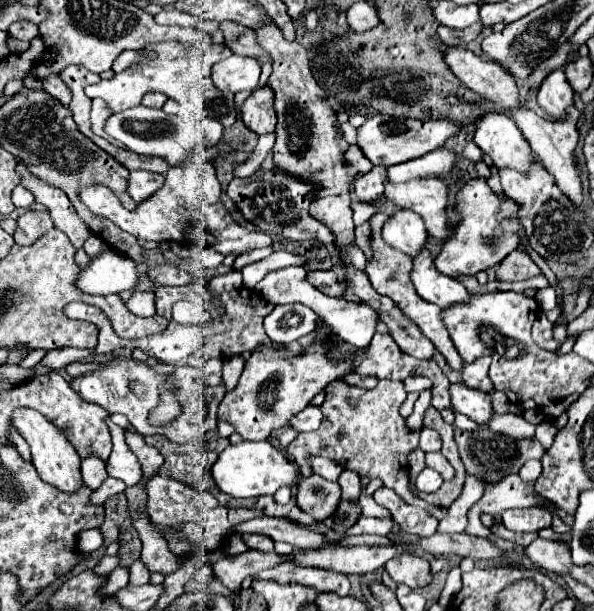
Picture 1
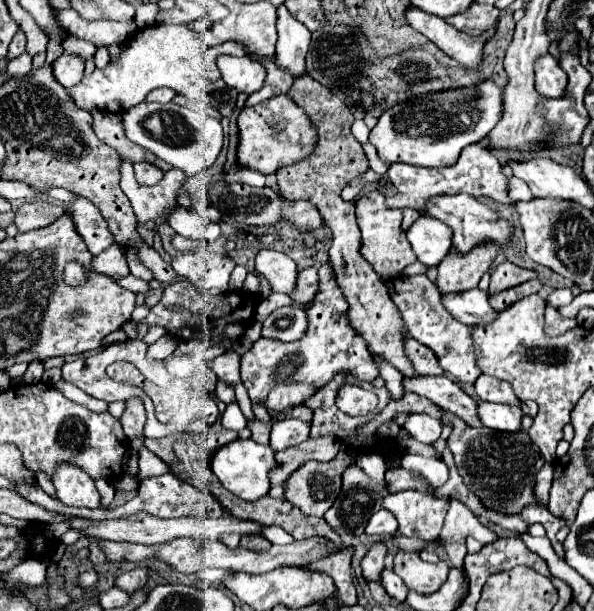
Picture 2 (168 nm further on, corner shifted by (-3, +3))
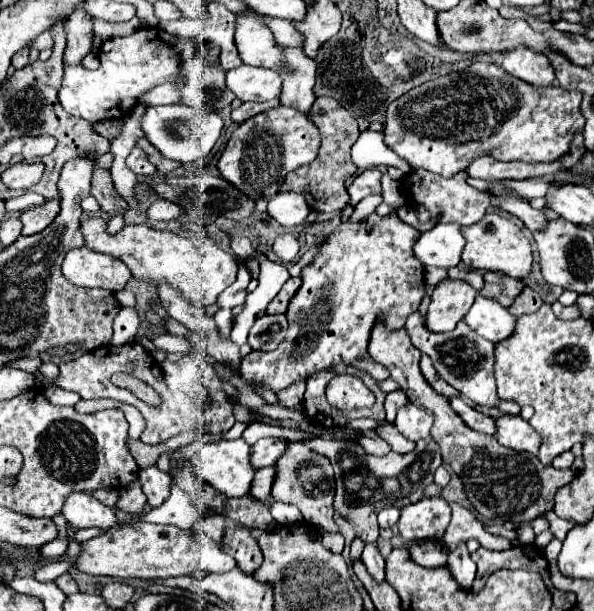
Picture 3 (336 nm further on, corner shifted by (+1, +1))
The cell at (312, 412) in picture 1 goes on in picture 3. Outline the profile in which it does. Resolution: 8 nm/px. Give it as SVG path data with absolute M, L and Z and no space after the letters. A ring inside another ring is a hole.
M262 438L252 446L254 468L264 468L276 464L276 460L286 452L288 440L284 438Z

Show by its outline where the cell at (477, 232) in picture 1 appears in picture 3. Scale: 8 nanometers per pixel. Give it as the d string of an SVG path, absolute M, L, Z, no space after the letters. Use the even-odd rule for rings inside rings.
M444 278L432 292L432 302L426 314L428 328L434 332L452 330L464 318L464 312L468 312L472 306L476 294L478 292L468 282Z

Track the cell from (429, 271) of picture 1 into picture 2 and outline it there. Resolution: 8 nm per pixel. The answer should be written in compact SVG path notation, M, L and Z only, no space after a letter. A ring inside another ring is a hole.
M480 288L466 290L460 294L448 294L442 298L442 304L448 308L448 312L464 322L466 326L482 326L496 320L496 310L488 302L488 294Z

